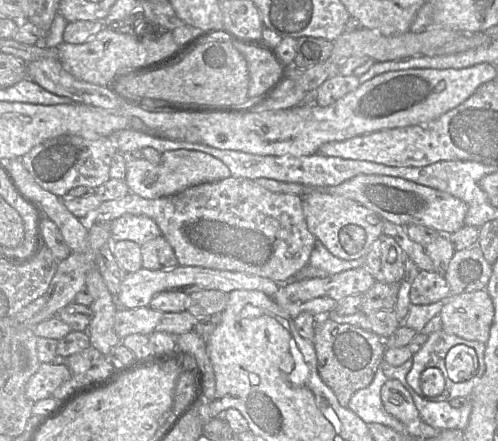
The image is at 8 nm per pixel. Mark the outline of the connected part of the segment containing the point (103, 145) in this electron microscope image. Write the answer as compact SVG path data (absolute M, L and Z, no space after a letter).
M79 135L58 136L34 147L21 158L25 169L45 190L58 197L78 186L96 189L110 179L111 159L117 149L111 137L87 139Z

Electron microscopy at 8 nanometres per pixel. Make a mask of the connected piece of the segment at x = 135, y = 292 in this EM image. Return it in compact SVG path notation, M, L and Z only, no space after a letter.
M176 266L172 269L149 270L141 268L136 272L125 275L117 294L116 303L118 308L135 309L148 307L151 299L164 291L179 291L191 294L203 290L218 290L229 293L233 290L258 290L273 298L279 289L275 281L247 274L243 272L215 270L198 266Z

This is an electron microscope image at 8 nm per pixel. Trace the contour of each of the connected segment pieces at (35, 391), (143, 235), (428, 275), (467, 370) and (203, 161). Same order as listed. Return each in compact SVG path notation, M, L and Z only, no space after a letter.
M41 363L38 371L29 379L25 394L37 402L52 397L53 392L64 382L71 379L71 372L65 364Z
M124 214L111 222L111 240L130 240L139 246L161 236L157 224L144 215Z
M420 270L413 280L409 293L410 302L413 305L445 302L450 296L450 287L442 274L424 270Z
M459 344L453 346L445 357L446 374L452 382L464 382L477 374L478 359L476 351Z
M166 151L161 154L161 158L159 164L153 164L144 158L126 161L124 181L130 192L144 199L156 199L180 193L192 186L220 181L231 175L229 168L221 160L200 151Z

